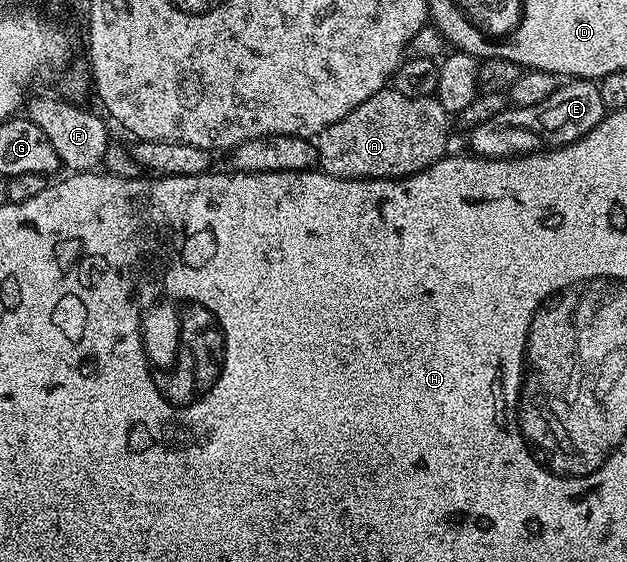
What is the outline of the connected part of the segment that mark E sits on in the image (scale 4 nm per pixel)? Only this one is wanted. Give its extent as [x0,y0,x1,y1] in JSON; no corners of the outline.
[469,78,607,158]

